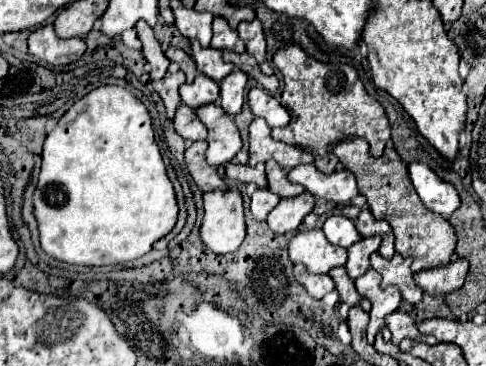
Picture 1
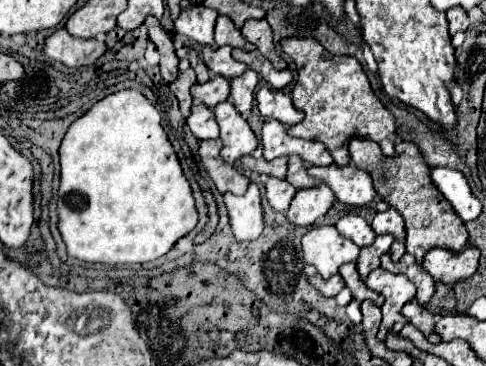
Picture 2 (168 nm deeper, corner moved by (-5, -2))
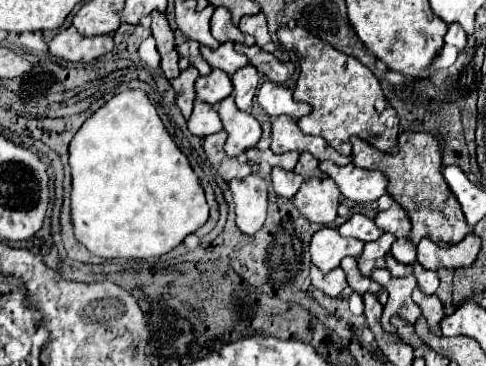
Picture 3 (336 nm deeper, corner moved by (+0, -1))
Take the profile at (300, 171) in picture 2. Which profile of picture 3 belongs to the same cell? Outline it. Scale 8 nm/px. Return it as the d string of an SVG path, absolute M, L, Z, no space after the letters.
M307 151L301 153L299 163L295 165L293 171L299 173L299 175L303 175L305 179L309 179L309 177L323 177L323 173L319 171L319 161L311 153L307 153Z

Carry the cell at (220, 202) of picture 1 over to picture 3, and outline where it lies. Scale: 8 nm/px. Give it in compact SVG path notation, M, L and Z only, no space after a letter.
M251 173L241 181L233 179L229 185L235 199L237 227L245 235L255 235L267 217L267 183L257 173Z

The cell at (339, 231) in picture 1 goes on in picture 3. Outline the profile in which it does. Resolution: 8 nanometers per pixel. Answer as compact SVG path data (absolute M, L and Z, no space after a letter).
M353 215L339 227L339 233L343 237L355 237L361 241L377 241L383 235L383 231L375 225L375 221L365 215Z

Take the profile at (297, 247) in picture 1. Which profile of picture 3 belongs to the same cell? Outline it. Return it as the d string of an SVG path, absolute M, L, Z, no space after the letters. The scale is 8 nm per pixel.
M323 227L319 229L313 239L311 239L311 261L321 269L321 271L331 271L337 269L341 259L351 255L351 257L359 257L363 251L363 241L357 239L347 239L341 237L337 229L331 227Z

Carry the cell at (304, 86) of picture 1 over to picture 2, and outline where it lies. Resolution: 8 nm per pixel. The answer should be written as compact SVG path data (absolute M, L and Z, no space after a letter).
M286 38L282 52L294 60L298 70L298 82L292 90L294 106L304 112L304 120L296 126L288 126L288 134L304 140L320 140L326 144L336 166L348 164L348 142L356 138L370 138L382 146L386 138L386 156L394 154L396 126L394 116L372 94L370 82L352 56L324 54L324 48L314 38Z

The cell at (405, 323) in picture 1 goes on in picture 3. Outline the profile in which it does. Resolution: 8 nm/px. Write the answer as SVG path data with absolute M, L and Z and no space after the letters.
M417 287L417 289L413 291L413 301L421 307L423 317L425 317L427 323L429 323L429 329L431 329L435 335L441 335L439 323L441 323L441 319L445 317L441 299L439 299L437 295L425 295L425 293Z

